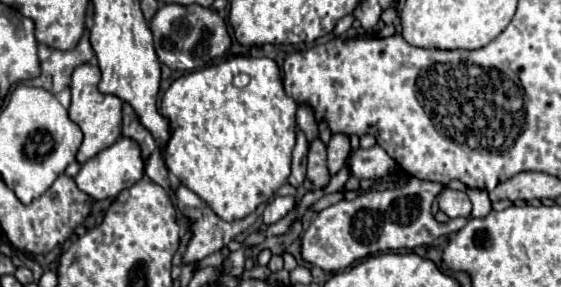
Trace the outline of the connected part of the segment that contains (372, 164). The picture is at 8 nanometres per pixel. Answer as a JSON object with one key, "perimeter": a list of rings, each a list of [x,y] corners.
{"perimeter":[[[373,145],[371,149],[361,149],[359,147],[359,149],[351,151],[345,163],[347,163],[351,175],[355,175],[357,179],[383,177],[395,167],[395,161],[379,145]]]}

